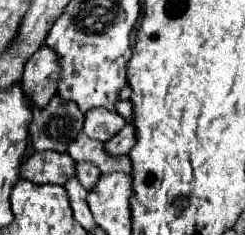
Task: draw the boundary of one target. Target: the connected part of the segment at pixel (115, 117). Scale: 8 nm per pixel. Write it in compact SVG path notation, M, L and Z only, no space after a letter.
M92 108L84 114L84 132L100 142L110 140L120 132L120 128L126 124L126 120L108 108Z

